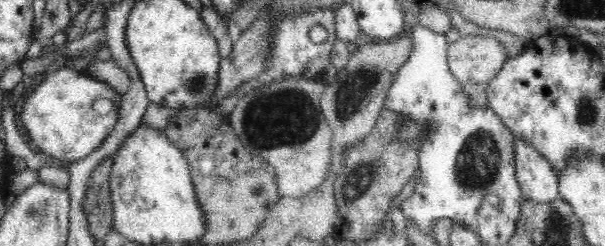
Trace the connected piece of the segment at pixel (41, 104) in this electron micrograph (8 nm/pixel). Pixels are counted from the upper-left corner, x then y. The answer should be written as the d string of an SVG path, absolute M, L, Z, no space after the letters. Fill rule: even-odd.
M71 65L54 67L39 82L23 104L20 122L28 132L29 144L39 148L44 155L58 158L62 163L69 164L80 160L94 152L114 128L120 118L120 104L123 95L116 92L104 80L98 80L85 72L76 71ZM97 100L110 100L116 111L100 116L93 110Z

